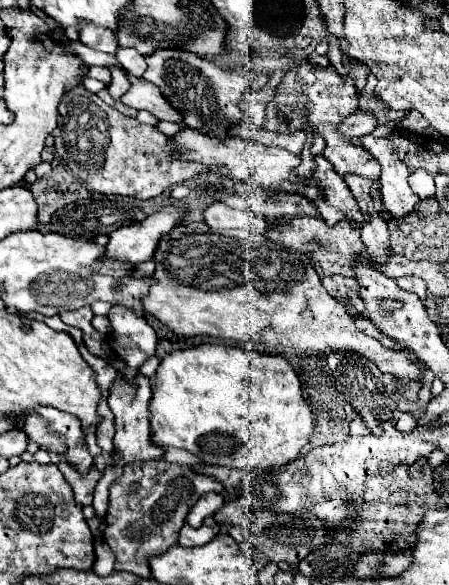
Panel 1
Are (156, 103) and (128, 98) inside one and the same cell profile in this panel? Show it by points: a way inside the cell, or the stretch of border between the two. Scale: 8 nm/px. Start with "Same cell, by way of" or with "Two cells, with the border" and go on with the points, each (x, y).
Same cell, by way of (155, 101)

